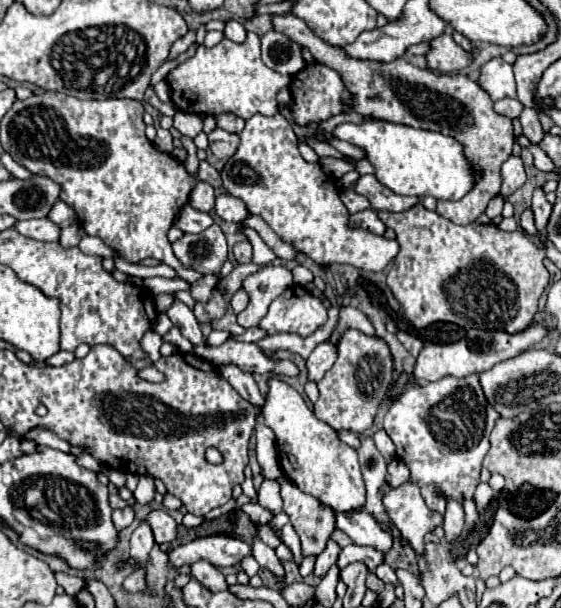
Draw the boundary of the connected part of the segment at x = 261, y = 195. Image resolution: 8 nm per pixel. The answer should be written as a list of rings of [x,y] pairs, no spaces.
[[[279,111],[273,117],[253,115],[241,131],[237,153],[221,169],[223,187],[233,197],[239,197],[253,215],[263,217],[283,241],[315,263],[349,263],[367,271],[383,271],[399,253],[399,243],[369,231],[349,229],[349,213],[339,199],[337,187],[319,163],[307,163],[301,157],[297,145],[297,135]]]

